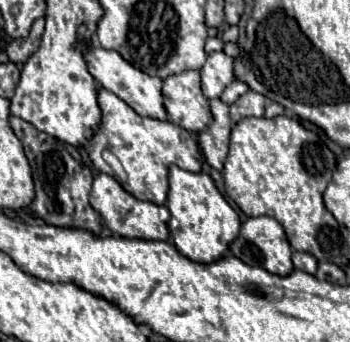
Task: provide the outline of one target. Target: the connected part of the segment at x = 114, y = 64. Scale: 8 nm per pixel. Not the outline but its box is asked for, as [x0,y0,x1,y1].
[85,48,169,120]

